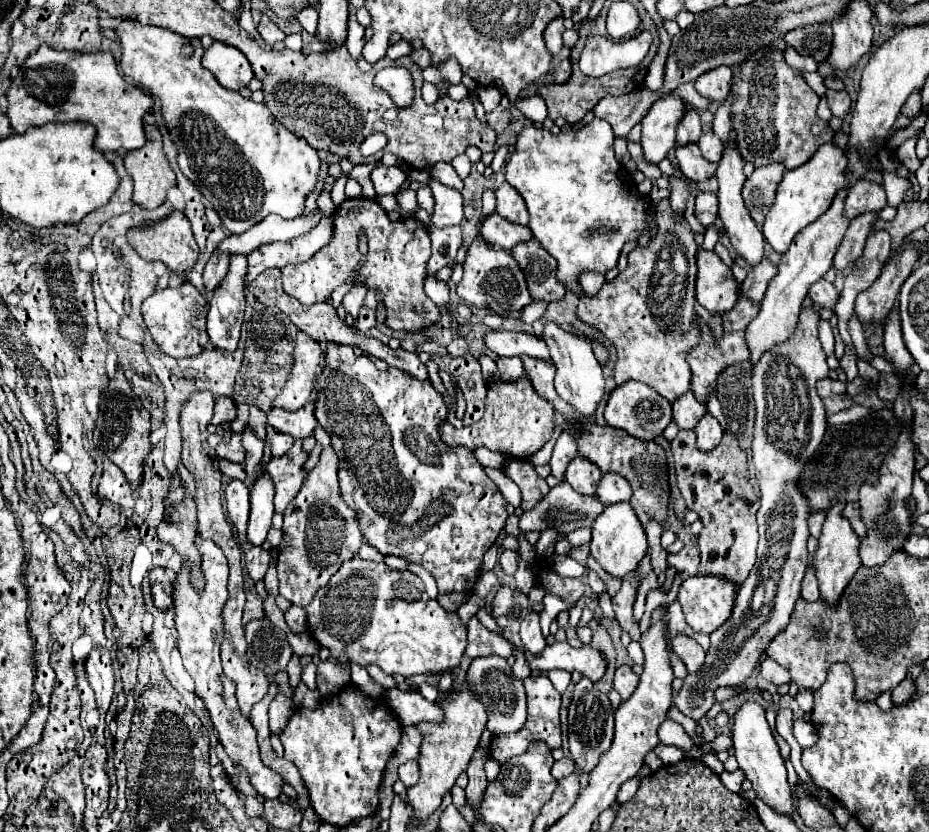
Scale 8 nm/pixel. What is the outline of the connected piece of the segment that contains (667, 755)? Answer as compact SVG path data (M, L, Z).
M661 742L655 746L653 752L655 752L665 764L675 764L675 762L679 762L679 760L685 758L685 754L683 754L681 748L677 748L677 746L665 746L665 744L661 744Z

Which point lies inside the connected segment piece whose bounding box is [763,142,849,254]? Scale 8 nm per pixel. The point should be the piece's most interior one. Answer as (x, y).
(805, 193)

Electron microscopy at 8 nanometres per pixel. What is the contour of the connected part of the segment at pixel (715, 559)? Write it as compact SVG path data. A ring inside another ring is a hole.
M679 430L677 438L671 442L671 452L675 458L675 476L681 496L687 500L687 508L695 510L703 522L703 530L697 538L701 548L701 572L723 574L735 584L743 584L755 564L759 540L755 518L759 510L759 496L749 484L747 452L739 446L731 432L723 434L717 448L699 452L691 430Z

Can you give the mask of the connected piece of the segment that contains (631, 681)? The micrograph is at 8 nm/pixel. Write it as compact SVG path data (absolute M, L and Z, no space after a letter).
M622 665L615 670L613 688L620 694L623 701L627 700L637 686L637 676L631 672L628 665Z

